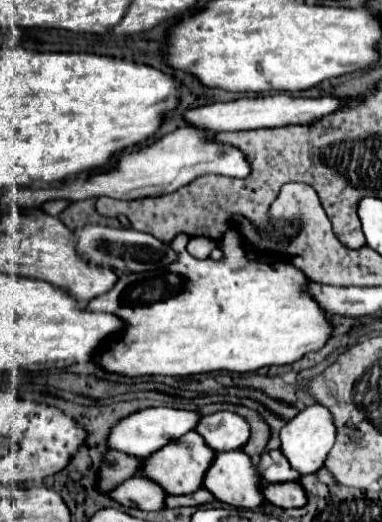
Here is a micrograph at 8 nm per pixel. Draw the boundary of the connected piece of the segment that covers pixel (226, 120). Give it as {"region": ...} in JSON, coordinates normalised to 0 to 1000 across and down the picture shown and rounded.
{"region":[[[754,180],[670,184],[670,188],[623,188],[607,195],[571,195],[545,203],[518,203],[482,215],[482,234],[529,253],[607,253],[607,249],[665,249],[665,245],[728,245],[749,238],[817,238],[848,218],[890,207],[895,192],[880,184],[843,188],[764,188]]]}

